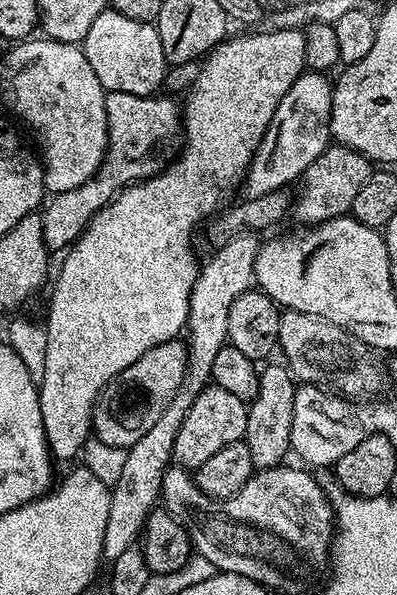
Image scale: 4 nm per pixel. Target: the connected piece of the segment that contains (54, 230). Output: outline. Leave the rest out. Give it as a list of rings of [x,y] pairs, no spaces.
[[[106,92],[106,101],[104,102],[104,110],[106,111],[106,153],[102,159],[102,165],[98,168],[98,172],[92,178],[88,178],[88,182],[84,182],[80,186],[76,186],[67,192],[55,192],[45,201],[44,207],[41,209],[40,215],[42,217],[42,225],[44,226],[44,242],[47,249],[51,253],[58,254],[63,250],[69,249],[70,245],[78,239],[79,234],[88,226],[88,222],[101,210],[109,200],[114,199],[127,184],[137,184],[140,180],[146,180],[149,176],[155,176],[156,173],[161,172],[163,168],[167,167],[168,159],[166,156],[173,157],[176,149],[180,144],[180,137],[183,135],[182,131],[182,117],[180,115],[179,105],[174,105],[175,102],[169,95],[166,94],[151,94],[148,96],[137,96],[136,94],[124,94],[123,92]]]

